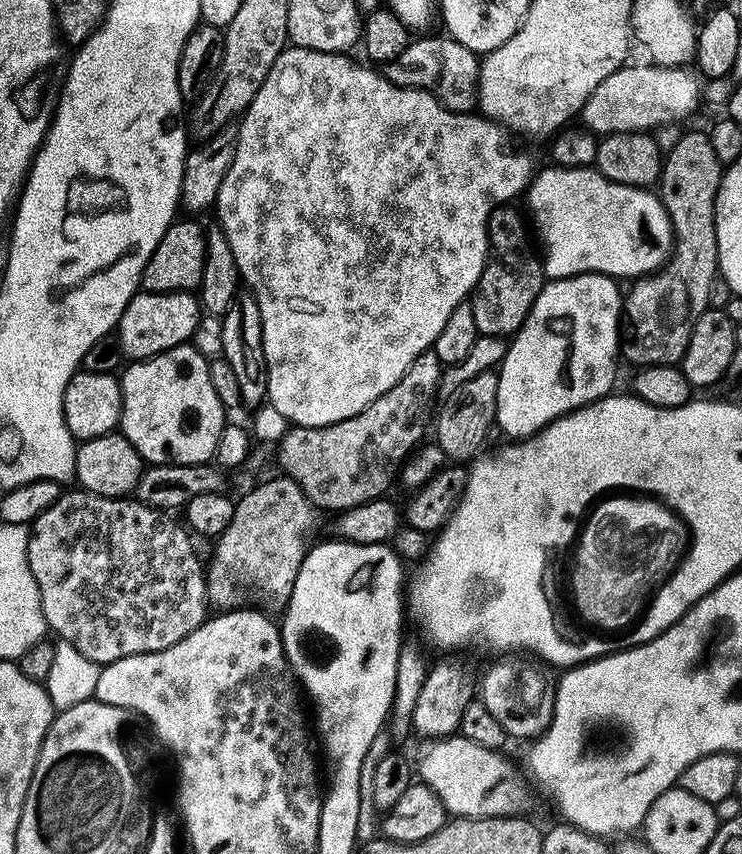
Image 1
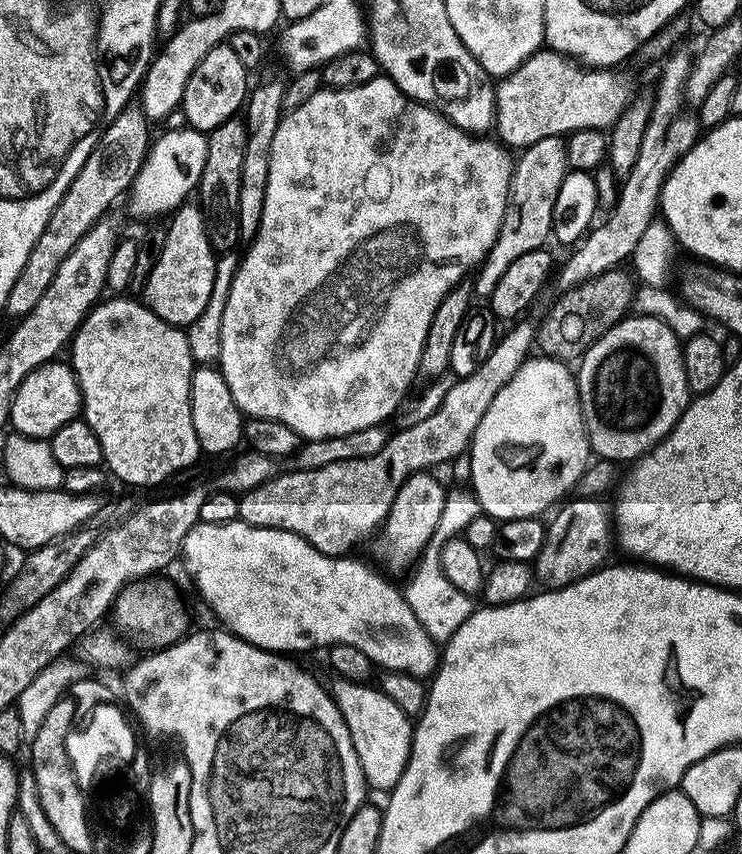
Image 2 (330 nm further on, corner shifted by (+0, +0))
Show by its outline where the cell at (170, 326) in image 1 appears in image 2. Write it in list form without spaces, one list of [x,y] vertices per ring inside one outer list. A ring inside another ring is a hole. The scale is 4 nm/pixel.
[[[185,202],[171,213],[172,225],[167,225],[165,245],[142,293],[143,303],[168,324],[187,326],[194,322],[210,301],[213,289],[217,253],[212,250],[204,214],[196,202]]]

